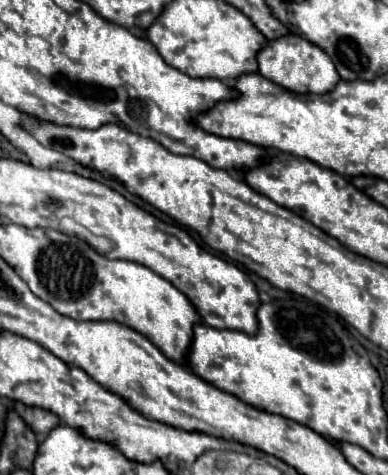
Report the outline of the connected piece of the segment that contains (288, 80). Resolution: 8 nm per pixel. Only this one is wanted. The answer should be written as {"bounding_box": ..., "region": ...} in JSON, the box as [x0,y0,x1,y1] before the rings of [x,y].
{"bounding_box":[256,34,340,94],"region":[[[286,34],[276,40],[268,40],[268,44],[258,52],[256,60],[258,60],[258,72],[264,78],[268,78],[274,84],[280,84],[282,88],[288,88],[292,92],[300,92],[300,94],[330,92],[340,80],[330,56],[316,44],[304,40],[302,36],[296,36],[296,34]]]}

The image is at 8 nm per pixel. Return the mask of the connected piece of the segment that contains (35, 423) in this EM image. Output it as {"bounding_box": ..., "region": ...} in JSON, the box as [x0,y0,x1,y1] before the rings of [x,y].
{"bounding_box":[14,402,60,434],"region":[[[16,402],[14,410],[22,416],[22,420],[36,434],[48,434],[52,428],[56,428],[60,424],[60,420],[58,420],[56,414],[52,414],[48,410],[42,410],[42,408],[32,408],[32,406],[26,406],[22,402]]]}

